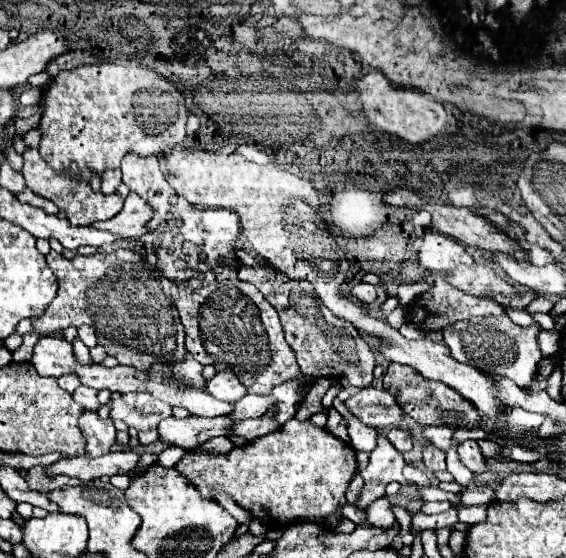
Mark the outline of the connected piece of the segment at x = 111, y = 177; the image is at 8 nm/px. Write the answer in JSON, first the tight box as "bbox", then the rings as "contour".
{"bbox":[101,169,121,193],"contour":[[[107,169],[101,177],[101,191],[103,193],[115,193],[121,183],[121,171],[119,169]]]}

